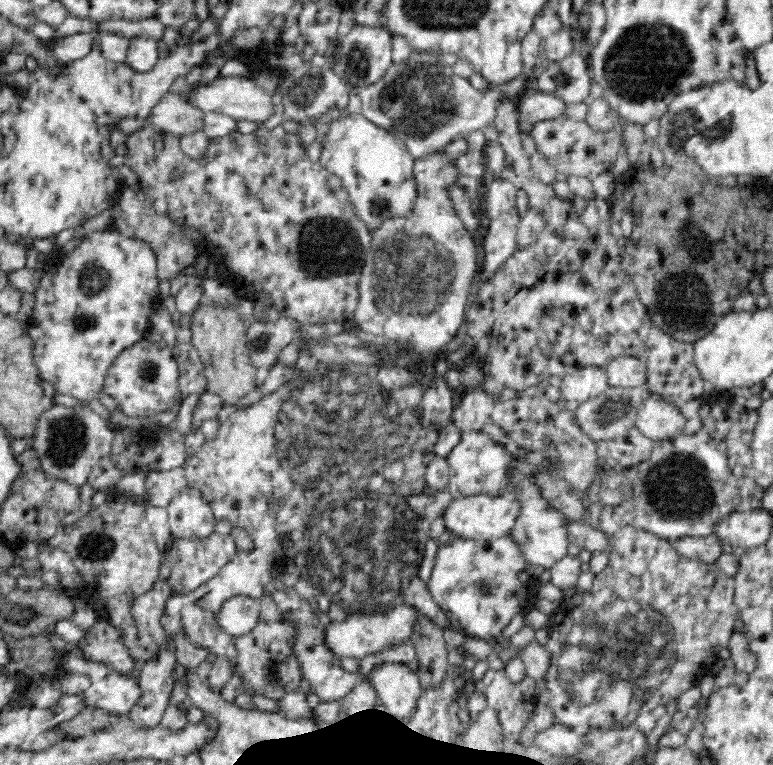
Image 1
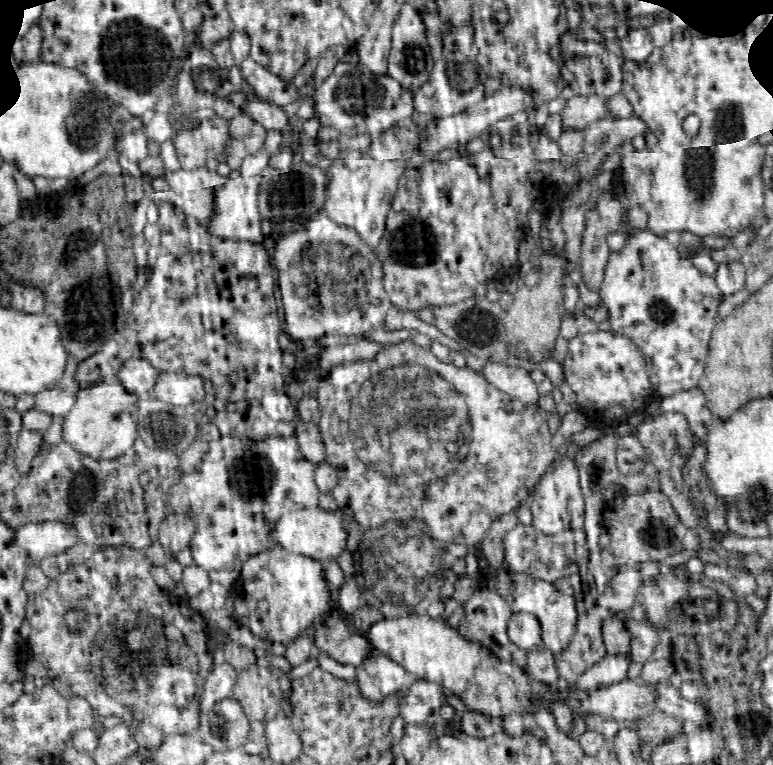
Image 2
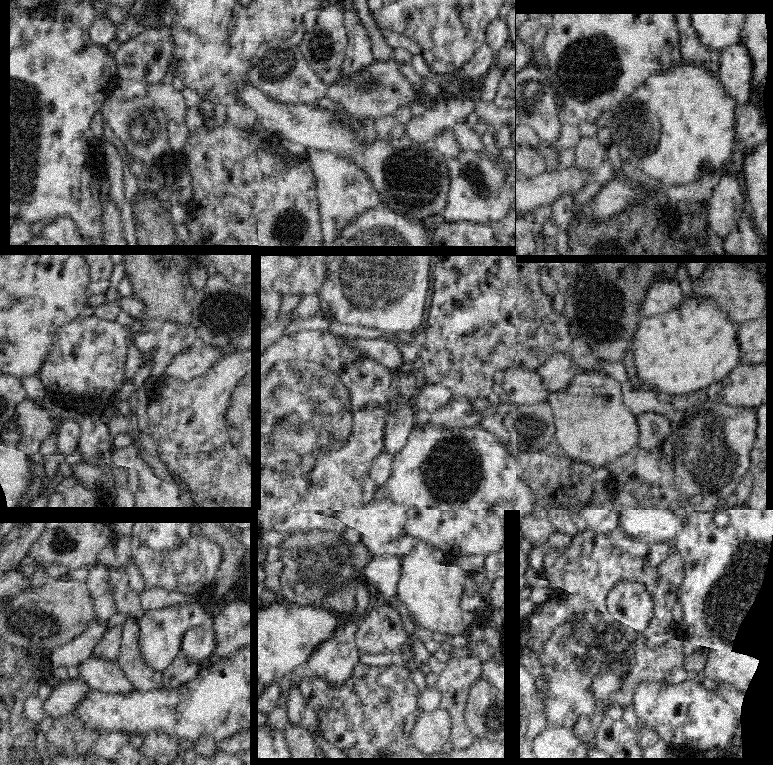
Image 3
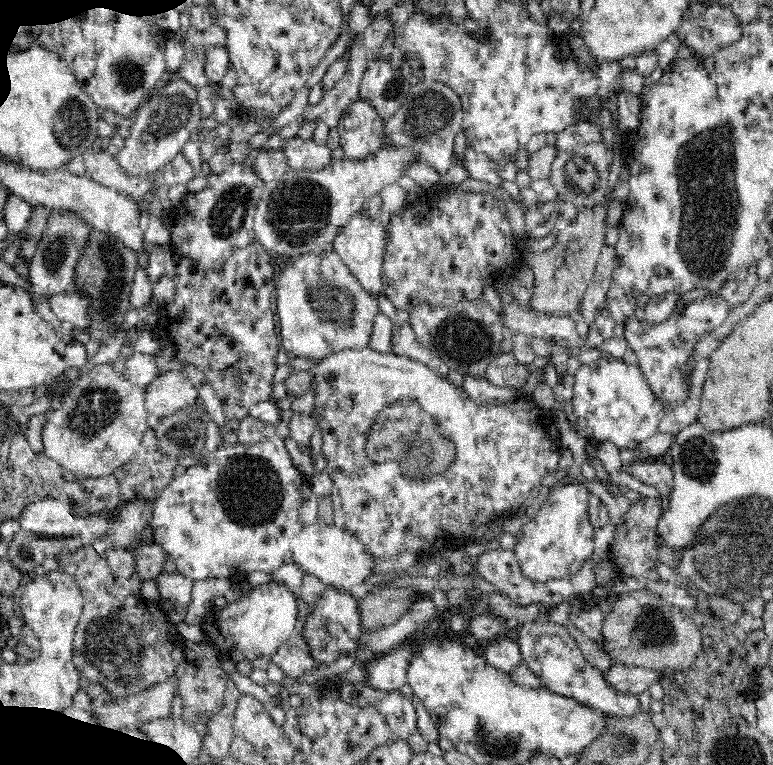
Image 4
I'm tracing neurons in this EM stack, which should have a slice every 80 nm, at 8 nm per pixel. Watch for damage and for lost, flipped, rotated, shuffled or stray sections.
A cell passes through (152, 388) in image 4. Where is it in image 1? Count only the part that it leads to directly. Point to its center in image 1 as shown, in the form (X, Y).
(583, 385)

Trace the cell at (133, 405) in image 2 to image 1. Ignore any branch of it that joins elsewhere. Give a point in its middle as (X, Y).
(657, 419)

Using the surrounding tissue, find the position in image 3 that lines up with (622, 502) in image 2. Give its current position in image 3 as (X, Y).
(97, 496)

